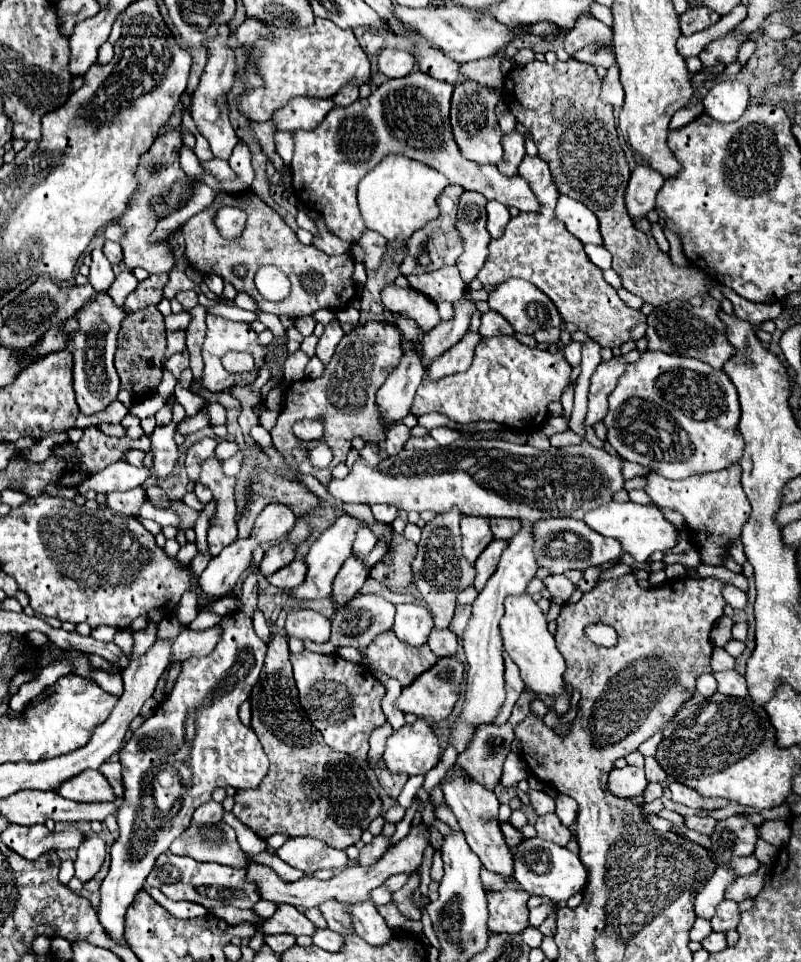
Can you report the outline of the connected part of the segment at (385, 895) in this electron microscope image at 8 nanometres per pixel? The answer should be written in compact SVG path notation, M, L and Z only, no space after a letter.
M379 886L379 888L375 888L375 890L371 890L371 902L375 904L375 906L383 906L383 904L387 904L387 902L391 902L391 892L387 890L383 890L383 886Z

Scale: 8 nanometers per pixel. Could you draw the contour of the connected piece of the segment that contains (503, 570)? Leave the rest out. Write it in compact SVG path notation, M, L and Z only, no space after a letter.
M533 524L523 526L507 544L507 548L501 554L497 572L489 578L483 592L473 602L473 616L469 620L469 626L463 634L463 648L469 664L467 674L467 692L465 692L465 704L461 716L453 724L453 744L457 752L463 752L473 738L473 732L481 724L489 724L495 720L503 700L503 638L501 638L501 618L503 618L503 598L507 594L523 594L527 584L535 578L537 572L537 560L533 554Z

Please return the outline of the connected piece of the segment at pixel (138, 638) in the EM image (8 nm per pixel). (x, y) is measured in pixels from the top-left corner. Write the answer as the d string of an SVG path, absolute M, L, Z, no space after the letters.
M147 624L145 630L133 632L131 658L139 658L141 654L145 654L145 650L149 650L149 646L153 646L153 642L155 642L155 632L157 632L157 624Z

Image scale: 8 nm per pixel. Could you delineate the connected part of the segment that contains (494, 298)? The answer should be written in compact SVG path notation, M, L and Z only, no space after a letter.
M509 278L509 280L497 284L497 288L493 292L489 292L487 302L489 302L491 310L499 312L515 328L515 332L521 332L521 334L533 334L537 330L561 326L561 322L563 322L557 308L553 306L553 302L549 302L549 298L545 294L541 294L541 290L537 290L531 282L525 282L521 278Z

